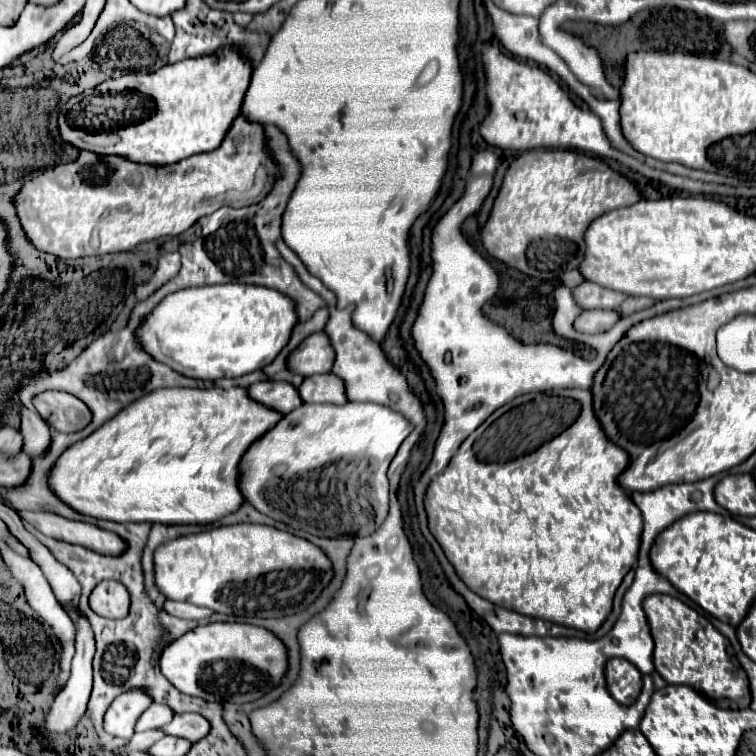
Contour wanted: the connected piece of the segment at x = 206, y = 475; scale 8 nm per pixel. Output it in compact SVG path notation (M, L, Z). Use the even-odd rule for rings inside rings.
M159 388L153 390L133 404L125 406L119 410L113 418L109 418L99 430L89 434L87 438L71 444L59 460L53 464L53 470L49 472L49 490L69 508L83 516L99 518L99 520L111 520L111 522L161 522L161 524L211 524L221 520L223 516L235 512L243 500L241 492L237 490L237 462L241 460L241 454L253 444L253 438L259 438L281 414L275 410L265 410L265 406L255 406L257 402L249 402L249 396L245 394L245 388L209 388L209 390L199 390L199 388Z

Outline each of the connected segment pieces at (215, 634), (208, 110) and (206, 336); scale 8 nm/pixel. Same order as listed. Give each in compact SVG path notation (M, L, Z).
M211 622L197 626L163 648L159 660L161 674L183 694L209 702L251 702L277 686L287 670L287 650L273 632L241 624Z
M221 50L217 58L191 58L185 62L167 64L151 74L137 74L137 78L127 74L115 80L105 80L57 106L57 132L63 142L99 156L123 156L125 160L153 166L175 164L197 152L215 150L221 144L223 136L231 128L231 122L239 116L249 78L251 68L245 58L237 58L233 50Z
M219 284L201 288L183 288L167 294L137 326L135 338L139 346L157 362L167 364L175 372L195 380L235 378L269 364L287 344L293 326L297 324L295 304L277 290L251 284Z

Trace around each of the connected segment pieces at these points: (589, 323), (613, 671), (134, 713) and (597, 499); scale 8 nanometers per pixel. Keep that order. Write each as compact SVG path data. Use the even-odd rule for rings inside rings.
M585 310L579 314L573 322L573 328L583 332L583 334L595 334L595 332L605 332L613 322L617 322L617 312L615 310Z
M609 658L605 680L609 694L619 704L633 704L641 692L641 672L625 658Z
M129 690L129 694L121 694L113 700L109 710L105 712L103 728L107 734L115 738L129 740L135 730L137 718L147 710L149 696L141 694L141 690Z
M575 388L571 398L577 398L577 402L581 402L581 414L577 416L577 422L573 422L573 426L569 426L569 430L563 430L559 436L545 442L539 449L533 450L533 454L525 454L525 458L515 458L513 462L505 462L505 466L485 466L485 462L477 462L477 458L473 458L473 450L469 450L469 442L473 442L473 434L471 434L457 448L457 452L449 460L447 468L441 474L437 474L433 478L433 482L429 482L427 492L425 492L425 512L427 512L427 524L429 524L431 534L441 544L447 560L453 564L457 576L461 576L461 580L469 586L469 590L473 590L475 594L479 594L481 598L485 598L497 606L505 606L523 616L547 620L547 622L583 630L583 632L595 632L611 612L617 586L621 584L623 576L631 570L631 566L637 560L643 520L641 520L641 512L637 510L633 500L625 494L625 490L621 490L617 486L617 474L621 474L621 470L625 470L625 462L629 462L629 456L619 446L613 446L613 442L609 442L605 438L605 432L601 430L601 424L597 422L595 414L591 410L589 390Z

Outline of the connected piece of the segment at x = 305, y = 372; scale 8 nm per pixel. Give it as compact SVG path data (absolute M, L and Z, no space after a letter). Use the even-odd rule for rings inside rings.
M317 332L305 338L285 360L285 366L293 374L301 374L303 378L313 374L329 372L329 362L333 360L333 352L329 350L329 342L325 342L325 334Z

